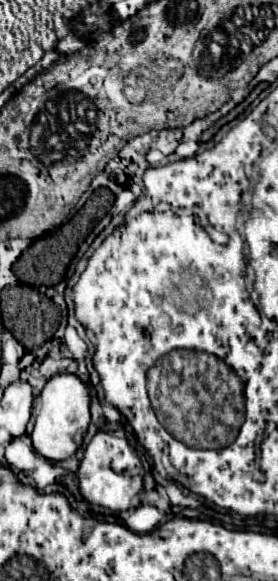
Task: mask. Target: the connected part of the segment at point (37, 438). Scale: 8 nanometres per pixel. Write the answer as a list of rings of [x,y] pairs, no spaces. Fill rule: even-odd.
[[[57,373],[47,381],[41,395],[35,401],[35,429],[31,433],[33,447],[39,455],[53,461],[63,461],[73,455],[81,445],[91,421],[91,393],[89,383],[85,383],[77,373]]]

